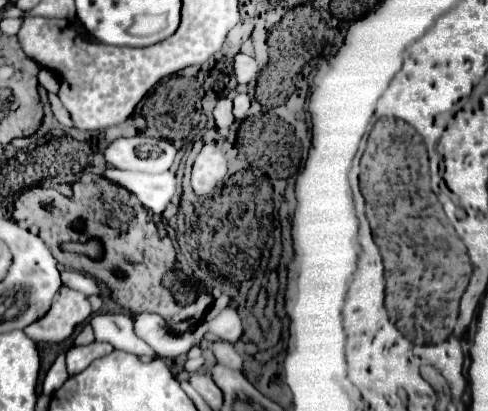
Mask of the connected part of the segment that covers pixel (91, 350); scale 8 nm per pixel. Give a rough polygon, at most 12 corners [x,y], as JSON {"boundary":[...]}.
{"boundary":[[93,342],[67,350],[71,376],[83,372],[93,360],[113,352],[111,344]]}

